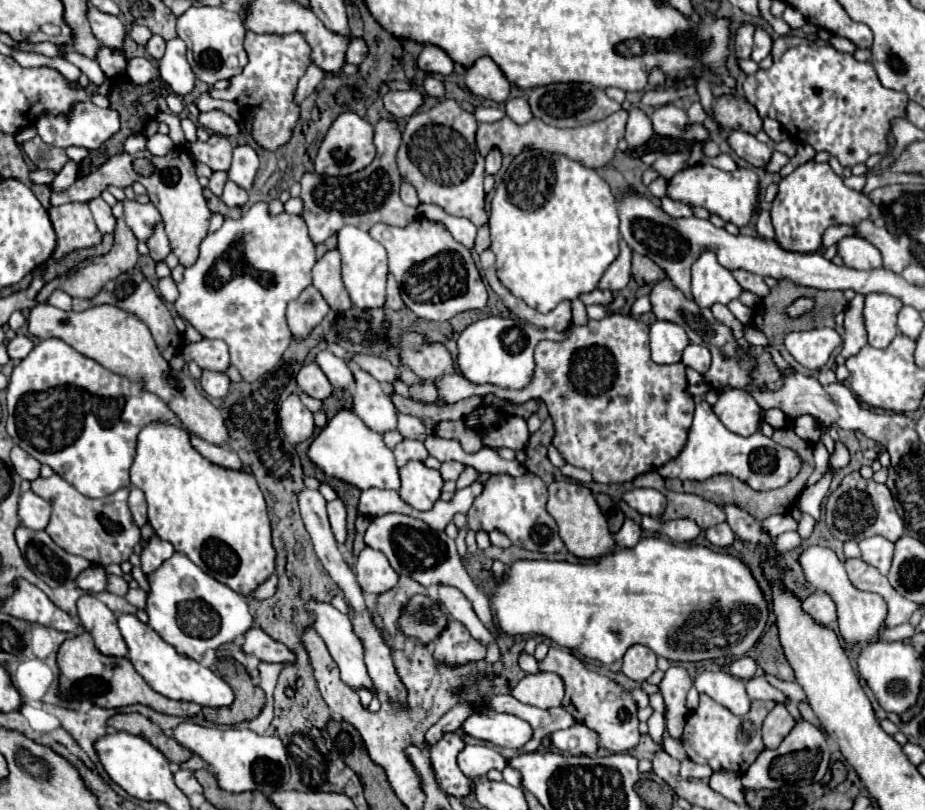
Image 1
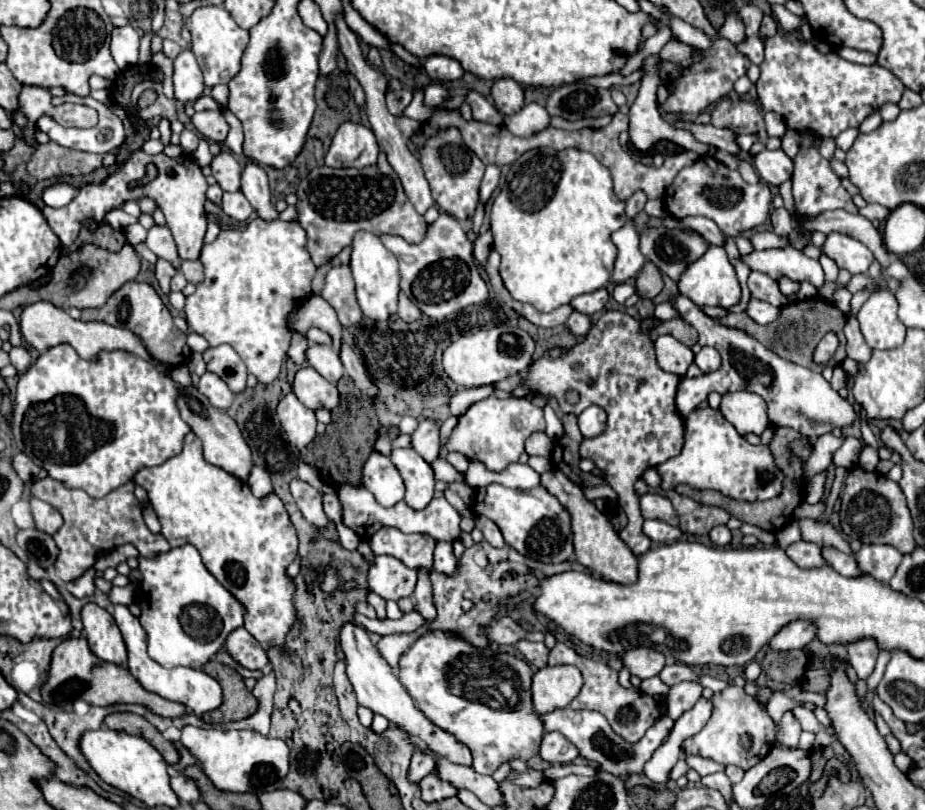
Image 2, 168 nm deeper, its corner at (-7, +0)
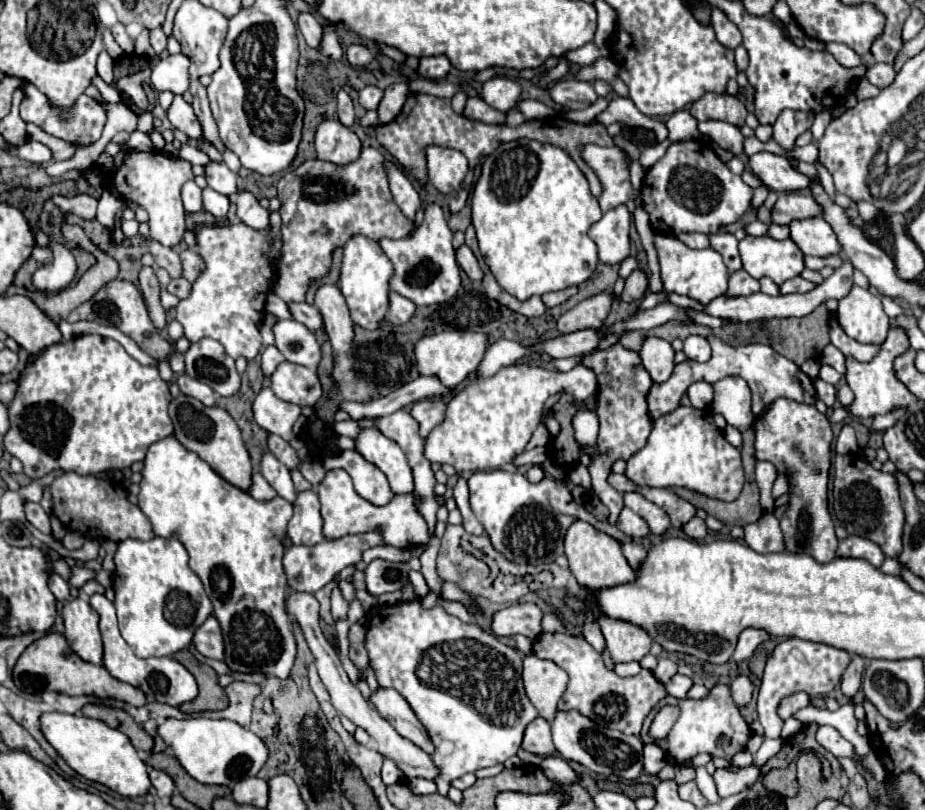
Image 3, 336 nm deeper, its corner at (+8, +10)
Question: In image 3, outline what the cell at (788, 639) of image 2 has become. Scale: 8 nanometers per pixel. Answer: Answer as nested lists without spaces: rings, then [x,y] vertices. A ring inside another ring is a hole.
[[[746,628],[740,638],[738,638],[738,644],[736,644],[736,650],[734,650],[734,660],[736,662],[742,662],[742,660],[748,660],[752,656],[752,652],[762,644],[770,640],[770,634],[766,630],[760,630],[760,628]]]

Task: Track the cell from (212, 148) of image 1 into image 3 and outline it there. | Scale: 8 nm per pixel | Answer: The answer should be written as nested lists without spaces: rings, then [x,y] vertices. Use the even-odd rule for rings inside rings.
[[[210,160],[206,164],[206,182],[210,188],[214,188],[220,194],[230,196],[232,192],[236,192],[236,174],[224,164],[224,162],[214,162]]]

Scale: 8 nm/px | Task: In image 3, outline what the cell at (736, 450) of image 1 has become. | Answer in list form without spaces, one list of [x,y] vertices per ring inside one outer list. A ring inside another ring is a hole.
[[[678,406],[674,412],[654,420],[648,444],[628,460],[626,476],[640,486],[682,486],[700,494],[732,502],[742,492],[744,480],[732,480],[744,474],[740,450],[726,442],[716,428],[712,412],[694,406]]]

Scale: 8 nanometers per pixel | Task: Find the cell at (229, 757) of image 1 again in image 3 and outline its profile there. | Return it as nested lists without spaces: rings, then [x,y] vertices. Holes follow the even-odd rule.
[[[206,712],[186,715],[185,718],[166,718],[158,726],[162,740],[174,750],[186,772],[202,784],[234,786],[244,778],[252,778],[268,760],[268,746],[260,736],[250,732],[248,726],[240,726],[226,718],[206,718]]]

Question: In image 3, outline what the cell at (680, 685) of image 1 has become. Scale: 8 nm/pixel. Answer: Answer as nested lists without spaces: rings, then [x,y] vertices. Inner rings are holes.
[[[676,674],[676,676],[672,676],[664,686],[666,686],[666,694],[668,694],[668,696],[674,696],[674,698],[686,698],[686,692],[690,690],[692,680],[690,680],[688,676]]]

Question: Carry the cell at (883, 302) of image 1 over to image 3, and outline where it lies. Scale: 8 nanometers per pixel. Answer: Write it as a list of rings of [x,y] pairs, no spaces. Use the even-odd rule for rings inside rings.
[[[852,286],[840,300],[836,314],[844,332],[862,344],[882,344],[890,328],[882,300],[860,286]]]

